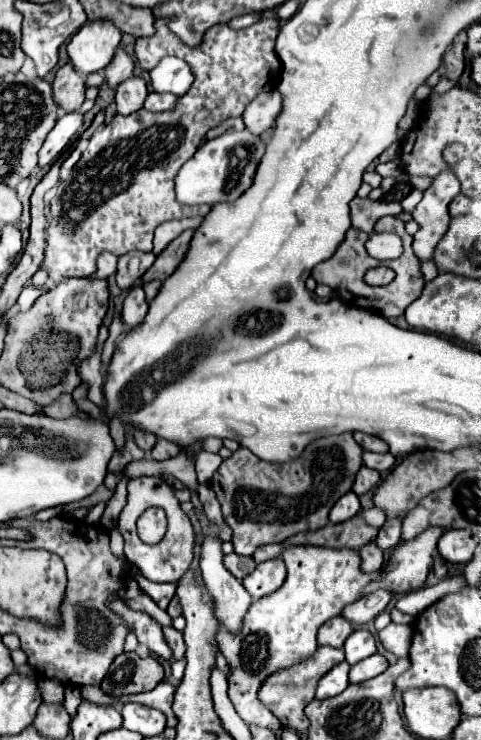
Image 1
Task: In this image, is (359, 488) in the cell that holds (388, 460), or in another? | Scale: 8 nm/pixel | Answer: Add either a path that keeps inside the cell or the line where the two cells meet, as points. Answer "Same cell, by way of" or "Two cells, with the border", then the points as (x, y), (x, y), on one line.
Two cells, with the border (363, 465), (367, 466), (368, 468), (377, 470), (378, 472), (381, 472), (383, 475)

